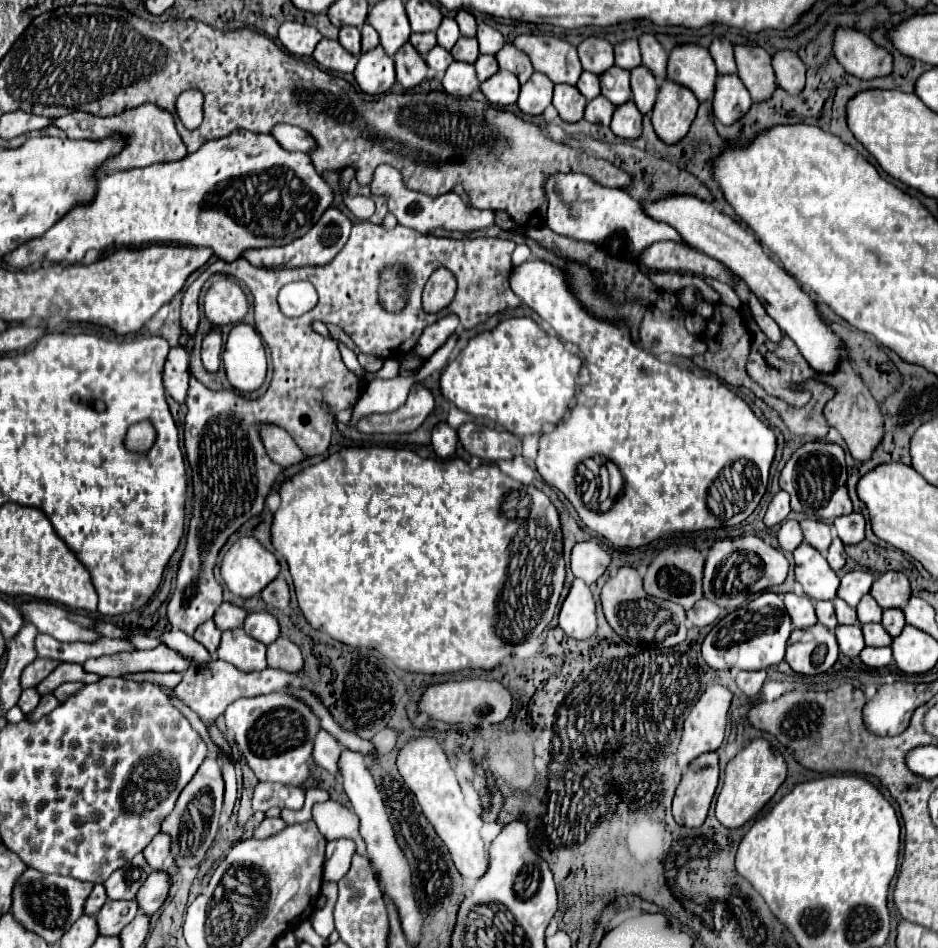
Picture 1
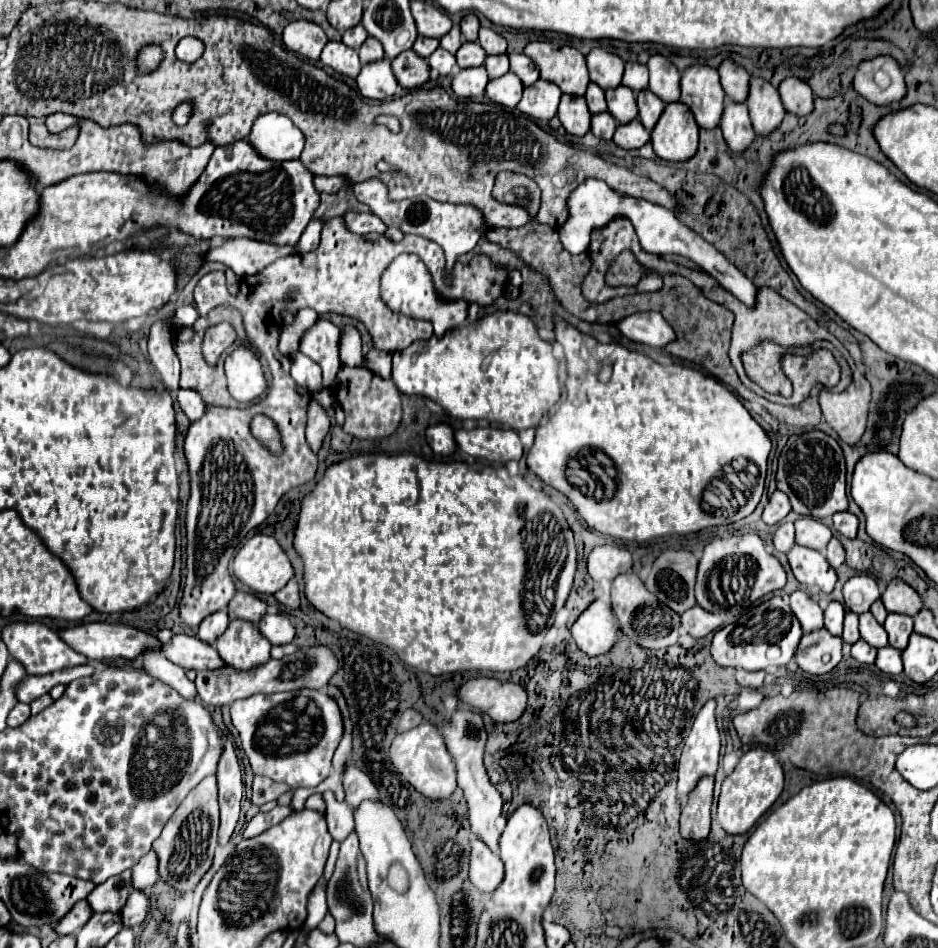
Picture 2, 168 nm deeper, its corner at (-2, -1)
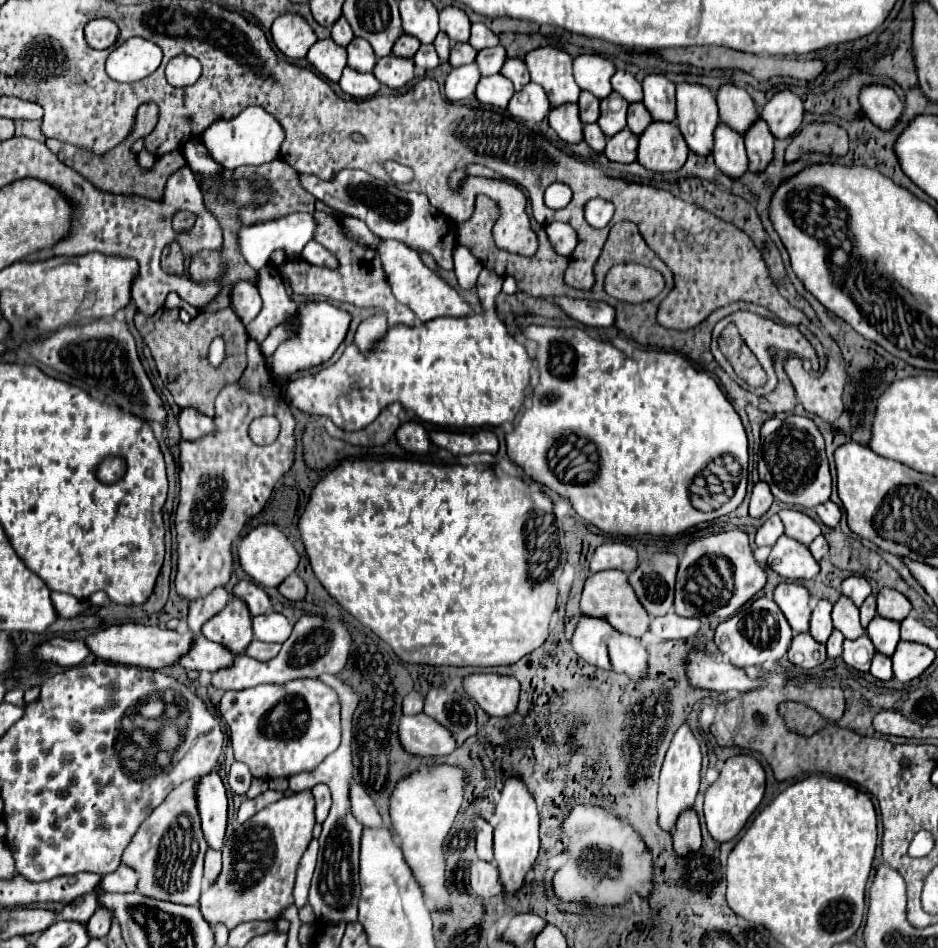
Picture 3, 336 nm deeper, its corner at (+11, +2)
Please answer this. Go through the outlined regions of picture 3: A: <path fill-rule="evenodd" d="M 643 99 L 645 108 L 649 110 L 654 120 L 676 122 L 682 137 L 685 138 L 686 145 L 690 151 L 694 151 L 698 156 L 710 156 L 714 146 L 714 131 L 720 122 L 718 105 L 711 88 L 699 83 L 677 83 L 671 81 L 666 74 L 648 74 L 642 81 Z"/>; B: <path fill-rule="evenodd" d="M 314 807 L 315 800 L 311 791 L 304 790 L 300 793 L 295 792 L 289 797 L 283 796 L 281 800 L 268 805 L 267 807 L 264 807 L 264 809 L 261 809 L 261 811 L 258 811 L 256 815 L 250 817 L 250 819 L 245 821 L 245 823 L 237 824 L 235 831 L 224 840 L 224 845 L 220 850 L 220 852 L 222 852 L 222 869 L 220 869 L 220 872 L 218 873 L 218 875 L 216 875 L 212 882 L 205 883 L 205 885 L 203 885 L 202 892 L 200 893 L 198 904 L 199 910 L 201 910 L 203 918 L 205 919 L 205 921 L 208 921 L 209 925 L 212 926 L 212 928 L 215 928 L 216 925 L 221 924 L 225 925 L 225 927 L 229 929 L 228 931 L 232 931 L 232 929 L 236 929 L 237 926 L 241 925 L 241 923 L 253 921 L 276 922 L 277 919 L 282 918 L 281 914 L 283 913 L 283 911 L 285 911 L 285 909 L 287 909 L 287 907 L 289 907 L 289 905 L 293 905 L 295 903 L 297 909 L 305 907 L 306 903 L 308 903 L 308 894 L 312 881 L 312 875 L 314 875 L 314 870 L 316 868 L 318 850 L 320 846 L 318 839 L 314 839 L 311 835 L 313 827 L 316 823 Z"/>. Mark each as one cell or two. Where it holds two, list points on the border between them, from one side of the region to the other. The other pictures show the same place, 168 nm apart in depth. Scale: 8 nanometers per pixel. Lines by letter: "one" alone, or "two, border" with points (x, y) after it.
A: two, border (676, 85), (675, 103), (676, 121)
B: two, border (313, 838), (308, 843), (298, 862), (292, 891), (294, 902)

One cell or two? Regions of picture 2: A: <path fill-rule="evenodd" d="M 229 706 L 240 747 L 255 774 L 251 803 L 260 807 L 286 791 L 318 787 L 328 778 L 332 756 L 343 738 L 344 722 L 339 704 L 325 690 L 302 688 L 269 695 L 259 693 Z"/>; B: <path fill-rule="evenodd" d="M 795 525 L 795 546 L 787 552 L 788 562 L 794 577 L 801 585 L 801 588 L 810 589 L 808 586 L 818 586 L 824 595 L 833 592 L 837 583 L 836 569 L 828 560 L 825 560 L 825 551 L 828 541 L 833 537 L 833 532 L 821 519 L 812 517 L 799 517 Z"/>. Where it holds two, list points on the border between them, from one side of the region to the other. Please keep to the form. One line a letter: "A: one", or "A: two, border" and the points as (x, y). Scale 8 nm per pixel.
A: two, border (255, 775), (265, 775), (275, 781), (284, 782), (291, 789)
B: two, border (795, 544), (798, 543), (811, 547), (823, 554)

